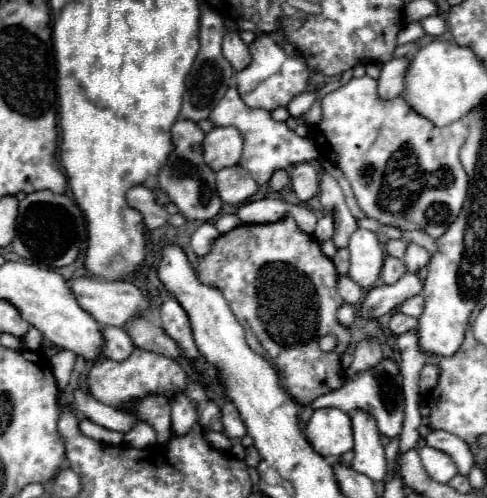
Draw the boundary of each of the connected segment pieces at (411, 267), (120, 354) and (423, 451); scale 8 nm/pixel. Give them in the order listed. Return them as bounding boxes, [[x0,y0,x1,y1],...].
[[402,244,430,272],[102,326,134,362],[418,446,458,482]]

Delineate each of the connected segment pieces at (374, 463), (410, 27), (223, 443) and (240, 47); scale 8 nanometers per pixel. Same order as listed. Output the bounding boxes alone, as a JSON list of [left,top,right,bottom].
[[350,410,388,482],[397,22,424,45],[204,432,232,450],[222,32,250,70]]

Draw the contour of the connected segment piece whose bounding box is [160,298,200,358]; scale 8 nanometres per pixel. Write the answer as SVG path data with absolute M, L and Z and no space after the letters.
M168 298L162 308L162 324L164 330L170 338L176 338L176 342L180 342L180 346L184 346L184 350L188 350L188 354L192 354L192 358L198 358L198 350L192 338L192 328L190 328L190 320L188 314L184 312L184 308L180 306L180 302L176 298Z

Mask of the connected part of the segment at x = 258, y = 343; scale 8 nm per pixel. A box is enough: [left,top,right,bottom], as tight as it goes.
[194,216,350,404]

